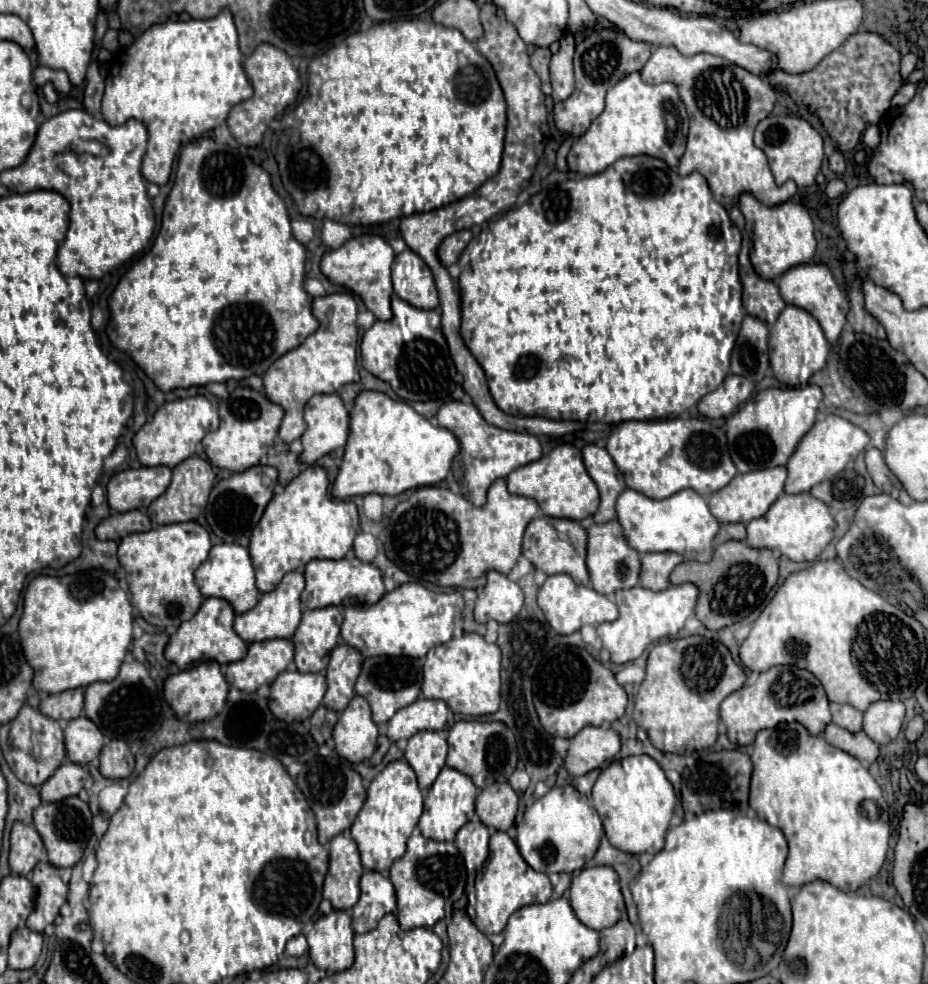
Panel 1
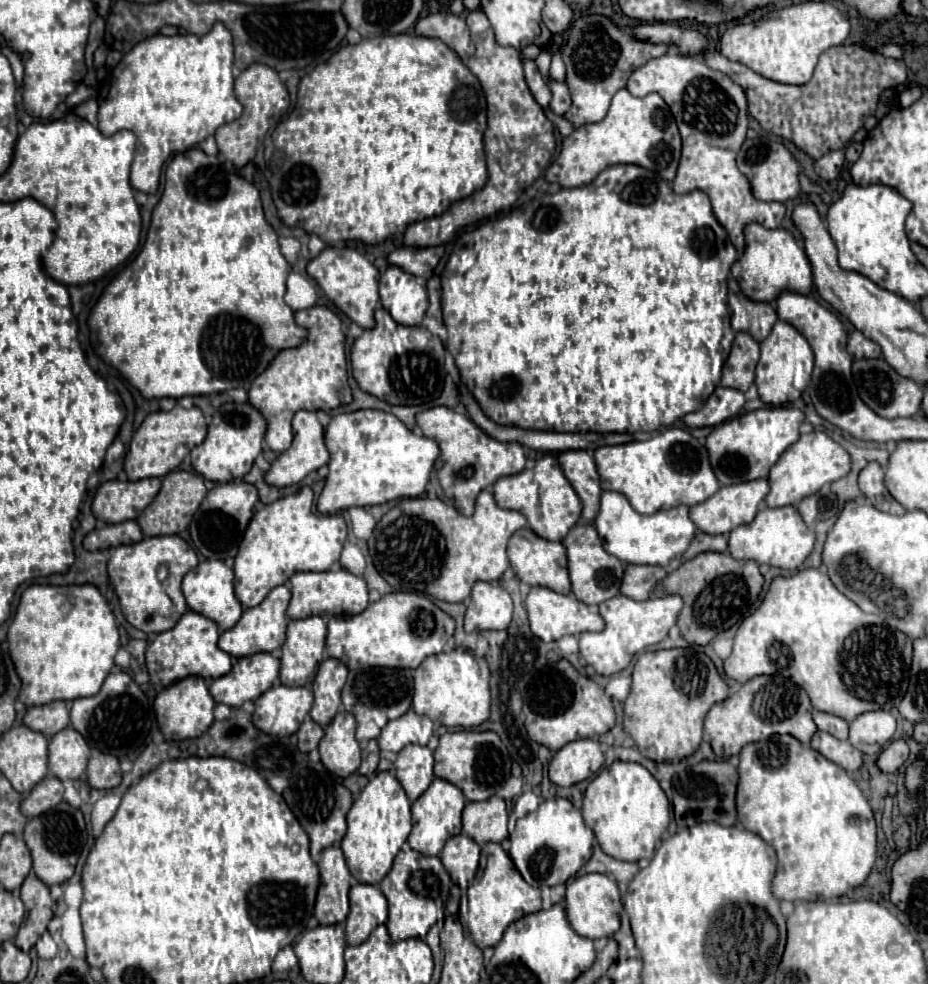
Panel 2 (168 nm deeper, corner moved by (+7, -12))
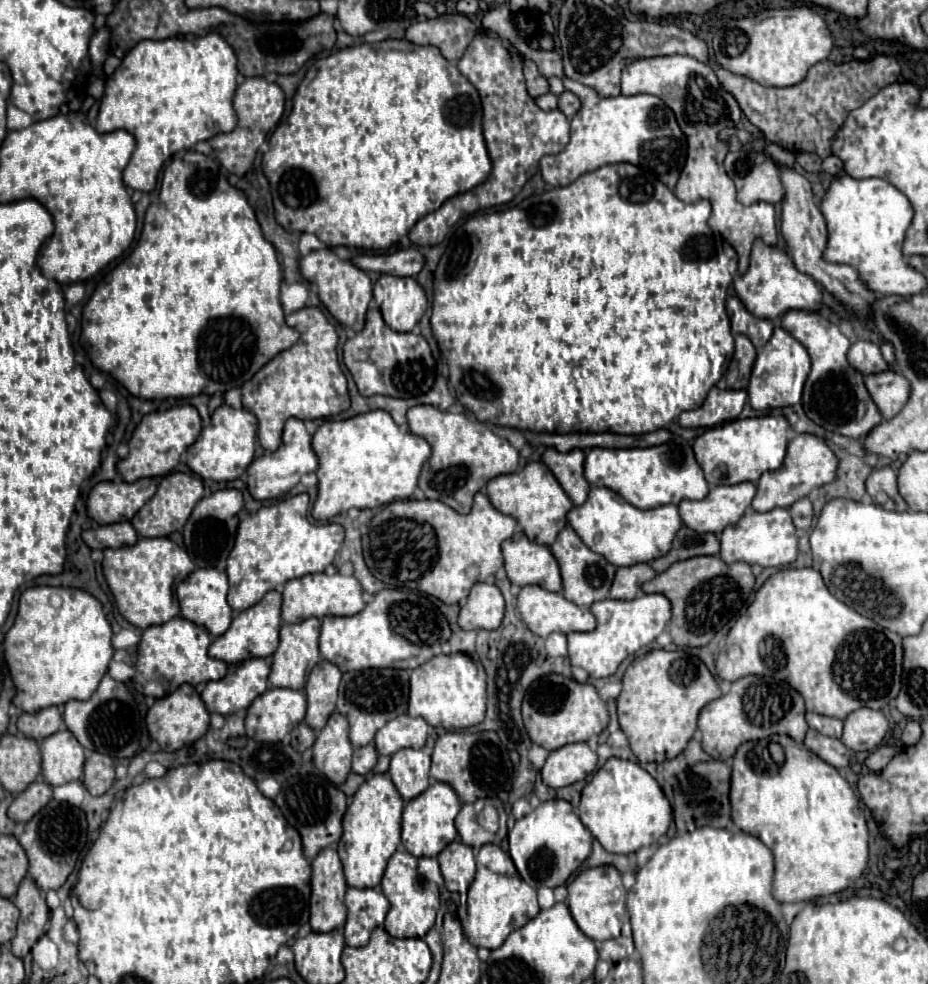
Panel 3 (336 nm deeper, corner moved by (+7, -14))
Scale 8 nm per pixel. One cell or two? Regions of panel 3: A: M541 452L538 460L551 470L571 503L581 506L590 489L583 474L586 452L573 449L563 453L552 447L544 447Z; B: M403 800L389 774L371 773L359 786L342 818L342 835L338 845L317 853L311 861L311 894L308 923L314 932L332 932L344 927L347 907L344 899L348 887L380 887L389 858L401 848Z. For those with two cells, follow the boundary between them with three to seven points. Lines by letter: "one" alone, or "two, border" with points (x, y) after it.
A: one
B: two, border (335, 846), (344, 879), (348, 886)

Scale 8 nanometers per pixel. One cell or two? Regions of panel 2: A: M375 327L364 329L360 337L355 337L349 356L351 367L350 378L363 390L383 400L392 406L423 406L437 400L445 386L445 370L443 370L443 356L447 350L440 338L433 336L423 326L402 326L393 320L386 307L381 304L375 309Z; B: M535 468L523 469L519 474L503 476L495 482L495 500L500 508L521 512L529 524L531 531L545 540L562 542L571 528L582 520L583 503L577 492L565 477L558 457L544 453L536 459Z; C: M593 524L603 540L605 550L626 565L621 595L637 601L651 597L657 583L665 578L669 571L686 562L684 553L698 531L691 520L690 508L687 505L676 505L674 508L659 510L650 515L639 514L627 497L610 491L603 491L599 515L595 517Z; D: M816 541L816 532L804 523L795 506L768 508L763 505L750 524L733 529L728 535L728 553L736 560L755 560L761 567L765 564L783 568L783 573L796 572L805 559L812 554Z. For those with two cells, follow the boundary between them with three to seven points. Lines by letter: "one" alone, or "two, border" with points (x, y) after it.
A: one
B: one
C: two, border (626, 565), (628, 563), (656, 564), (664, 566), (669, 570)
D: one

